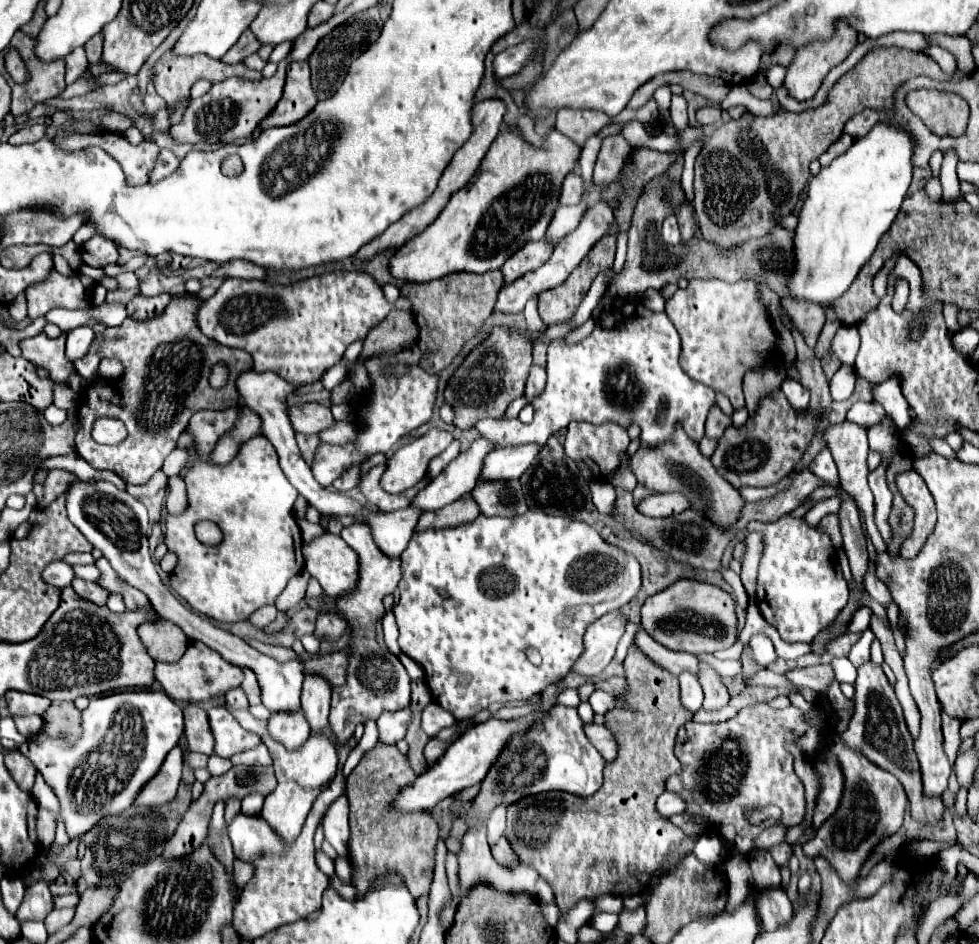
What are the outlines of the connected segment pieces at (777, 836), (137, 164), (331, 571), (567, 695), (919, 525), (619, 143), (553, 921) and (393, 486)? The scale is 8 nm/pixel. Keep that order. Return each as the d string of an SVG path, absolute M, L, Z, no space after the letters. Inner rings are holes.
M770 826L754 840L754 848L756 850L770 850L774 844L780 844L784 840L784 834L786 834L786 828Z
M102 132L90 136L72 134L68 138L54 138L54 142L66 150L82 150L88 146L104 148L114 160L120 162L130 184L148 182L150 172L154 170L154 164L160 154L160 148L154 142L140 142L138 146L134 146L122 134L114 132Z
M324 532L316 540L312 540L310 544L304 544L302 554L304 554L306 572L320 582L320 586L322 586L322 590L328 598L340 598L340 596L356 590L356 584L358 584L358 554L340 536Z
M574 688L564 690L564 692L562 692L562 698L558 698L558 702L560 702L560 704L564 704L564 706L572 706L572 708L576 708L576 706L580 704L578 690L574 690Z
M912 470L896 476L896 488L902 494L904 502L914 510L914 530L902 542L900 556L914 558L914 554L918 554L920 548L924 546L928 534L934 530L934 522L936 522L934 498L928 486L924 484L924 480Z
M622 134L608 136L602 142L596 168L594 168L594 182L596 184L610 184L618 178L622 166L628 160L628 154L632 152L632 146Z
M540 902L540 906L542 906L542 912L544 912L544 918L550 920L550 926L556 926L558 924L558 916L560 916L558 906L556 904L544 904L544 902Z
M432 428L426 436L416 438L414 442L398 448L392 458L386 462L386 472L380 486L388 494L400 494L412 488L426 476L428 462L438 456L452 442L452 434Z

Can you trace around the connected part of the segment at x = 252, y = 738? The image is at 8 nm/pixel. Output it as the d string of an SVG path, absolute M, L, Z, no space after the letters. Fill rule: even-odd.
M220 706L210 708L208 718L210 718L210 728L216 740L216 746L214 746L216 756L230 758L238 752L250 750L260 744L260 738L244 730L228 710L222 710Z

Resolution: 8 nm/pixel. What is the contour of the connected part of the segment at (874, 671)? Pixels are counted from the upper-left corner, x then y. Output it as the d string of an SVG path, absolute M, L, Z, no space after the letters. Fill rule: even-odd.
M868 662L858 668L858 678L854 682L854 688L856 688L856 694L854 694L856 712L850 720L848 730L842 734L842 740L848 746L862 750L862 754L866 754L866 758L870 758L870 762L878 764L880 768L888 770L890 774L894 774L900 780L900 784L904 786L906 796L910 800L914 820L924 822L924 824L942 822L942 812L944 812L942 798L928 796L922 790L922 772L920 772L920 764L918 764L918 758L914 752L914 738L906 728L900 702L892 690L892 686L888 684L886 674L882 672L880 666L876 666L874 662Z

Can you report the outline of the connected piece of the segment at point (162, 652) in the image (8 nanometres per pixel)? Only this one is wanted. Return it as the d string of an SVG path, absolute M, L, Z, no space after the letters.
M146 622L138 628L140 640L146 644L148 654L154 660L176 662L188 648L186 634L172 622Z

